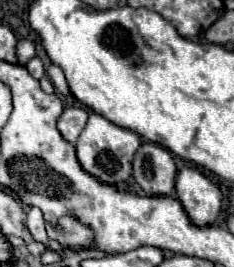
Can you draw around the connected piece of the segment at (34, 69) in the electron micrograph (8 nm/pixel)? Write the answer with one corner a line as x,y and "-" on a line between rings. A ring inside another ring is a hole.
32,57
24,67
28,69
28,73
30,73
34,79
42,79
42,77
46,75
46,69
44,69
44,63
42,63
40,57

